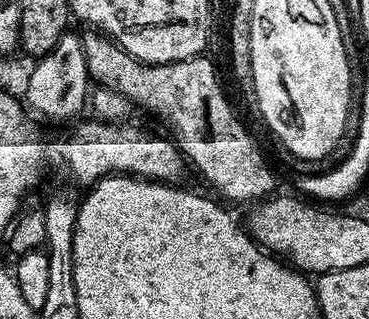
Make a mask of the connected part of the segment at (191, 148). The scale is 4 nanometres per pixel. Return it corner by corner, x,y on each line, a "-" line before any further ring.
87,30
87,33
82,33
81,41
88,77
96,85
121,94
132,105
140,104
145,111
160,116
171,127
172,134
170,133
170,135
179,151
189,161
190,167
192,164
220,192
218,195
224,201
236,200
239,204
245,203
246,200
258,202
276,191
275,176
271,173
271,168
267,165
262,150
255,145
255,140
247,133
246,126
235,117
235,112
231,109
231,104
227,101
222,86
219,85
215,64
211,60
206,60
206,55
200,54
193,58
164,64
146,64
130,56
120,44
116,44
115,41
98,31

